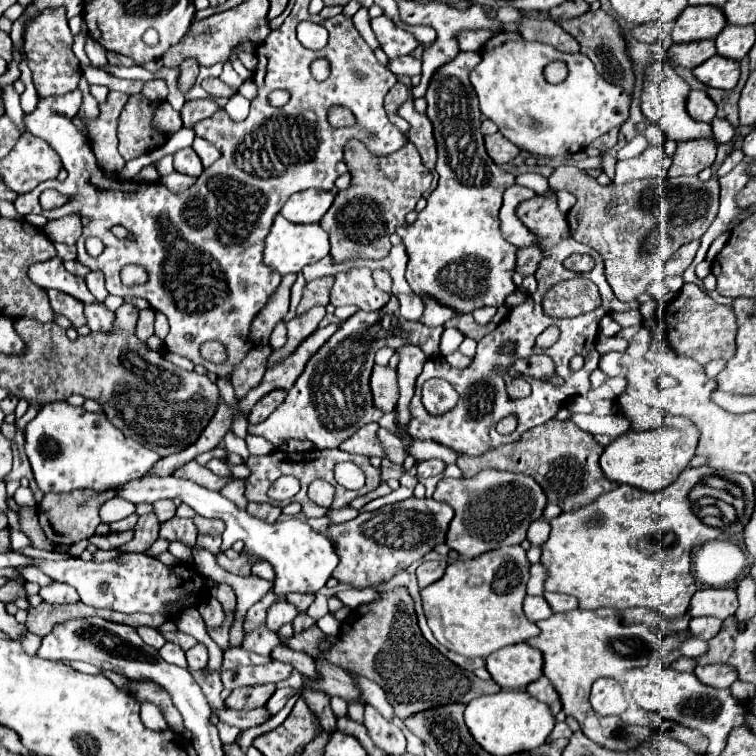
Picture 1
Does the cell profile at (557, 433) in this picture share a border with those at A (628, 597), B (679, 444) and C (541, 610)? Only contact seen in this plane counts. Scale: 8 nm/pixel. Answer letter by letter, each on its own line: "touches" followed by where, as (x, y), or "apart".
A: touches (591, 501)
B: touches (603, 471)
C: apart

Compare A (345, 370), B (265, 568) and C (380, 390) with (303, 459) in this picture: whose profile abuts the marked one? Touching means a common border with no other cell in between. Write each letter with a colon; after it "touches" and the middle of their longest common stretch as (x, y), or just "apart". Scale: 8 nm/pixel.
A: touches (325, 449)
B: apart
C: apart

